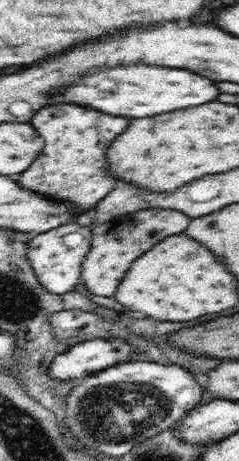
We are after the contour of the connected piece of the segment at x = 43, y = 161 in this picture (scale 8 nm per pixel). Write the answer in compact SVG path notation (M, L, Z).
M45 106L35 112L31 118L35 130L39 128L39 136L45 140L43 152L35 158L35 162L27 168L27 172L19 175L21 188L39 192L59 202L71 202L81 210L95 209L95 204L103 200L113 188L115 178L111 178L105 170L105 150L129 125L129 118L107 116L97 110L87 110L83 106Z

